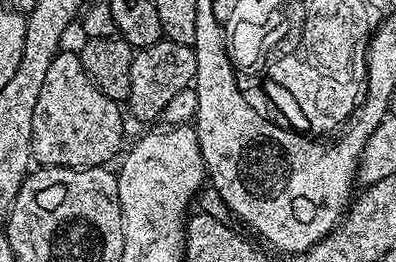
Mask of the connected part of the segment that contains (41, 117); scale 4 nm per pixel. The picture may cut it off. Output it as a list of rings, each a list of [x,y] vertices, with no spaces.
[[[60,50],[45,73],[45,85],[41,85],[37,109],[33,109],[31,153],[34,162],[45,167],[101,167],[125,147],[120,104],[101,93],[85,73],[78,54],[67,50]]]

